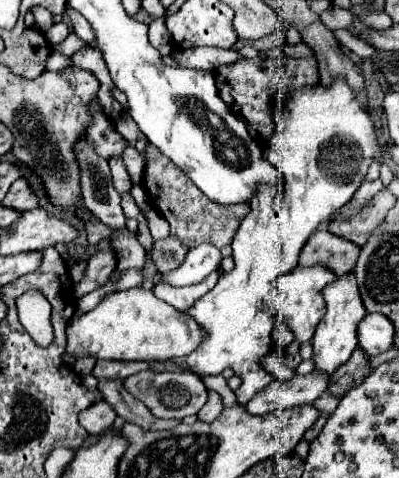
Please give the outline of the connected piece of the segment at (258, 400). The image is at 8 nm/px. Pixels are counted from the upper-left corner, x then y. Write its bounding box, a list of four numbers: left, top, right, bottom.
[247,374,329,416]

